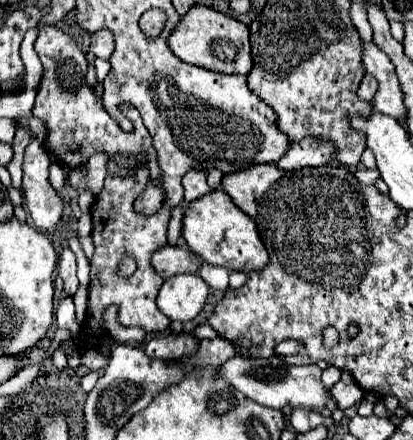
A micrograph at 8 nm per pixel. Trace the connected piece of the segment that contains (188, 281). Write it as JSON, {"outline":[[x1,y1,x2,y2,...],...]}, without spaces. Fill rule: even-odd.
{"outline":[[197,273,173,275,163,283,157,307,173,321,191,321,203,309,207,295,209,287]]}

